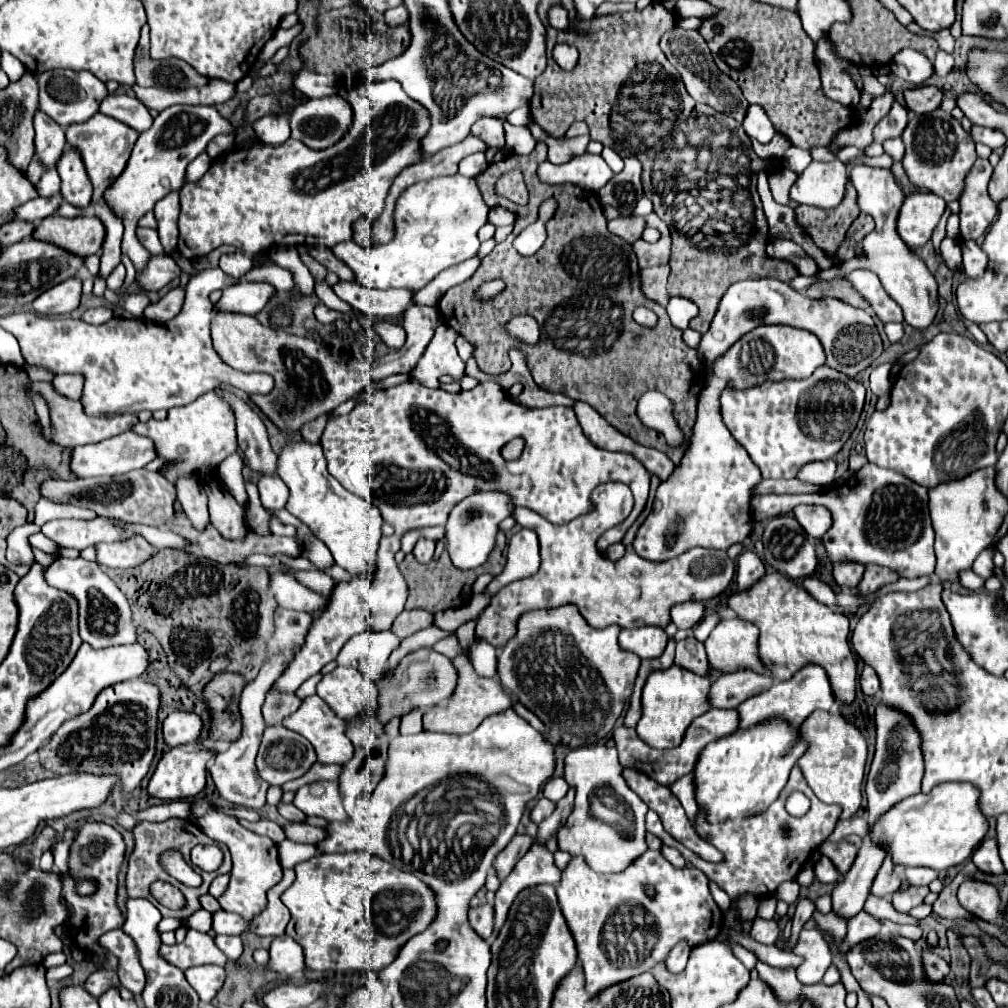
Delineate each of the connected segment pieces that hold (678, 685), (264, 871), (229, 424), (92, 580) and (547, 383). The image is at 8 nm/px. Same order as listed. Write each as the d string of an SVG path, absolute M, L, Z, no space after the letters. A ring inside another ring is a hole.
M671 665L669 669L663 671L653 671L643 687L643 699L641 699L643 717L637 725L639 737L655 749L679 747L691 721L711 709L709 689L711 689L711 681L707 677L695 675L693 671L683 669L679 665Z
M209 811L201 819L197 819L197 825L207 837L215 841L223 841L233 859L231 883L227 891L219 897L221 909L237 913L241 917L255 917L257 913L261 913L261 909L267 907L267 891L283 879L283 869L277 859L277 845L269 837L255 835L249 829L245 831L235 817L225 813Z
M213 391L197 397L193 403L185 407L175 407L169 411L169 417L165 421L149 419L147 423L137 423L135 433L147 435L155 441L159 457L169 461L165 475L175 483L179 475L193 475L199 477L199 473L205 467L215 469L221 459L237 451L237 433L235 433L235 421L233 413L229 413L229 405L221 401Z
M57 559L45 573L51 587L69 591L79 605L79 635L93 649L105 649L113 645L129 645L137 641L137 629L131 621L131 609L121 589L101 571L97 563L85 559Z
M537 143L535 151L531 153L531 157L517 157L517 155L509 155L501 161L503 169L497 169L497 163L493 165L493 169L485 169L485 173L481 173L481 177L477 177L477 183L481 185L481 193L495 189L497 179L501 179L503 173L511 171L511 169L521 169L523 177L525 177L525 185L529 189L529 203L527 205L517 205L505 197L501 197L501 207L507 207L511 211L515 211L519 217L523 217L517 225L515 231L499 245L495 245L495 249L483 257L481 267L477 269L477 273L461 283L451 287L439 301L439 309L443 315L443 321L447 327L455 329L459 335L467 337L469 341L473 341L473 345L477 345L477 365L481 371L489 373L489 375L499 375L505 373L509 369L509 349L513 345L519 345L521 341L517 341L515 337L511 337L509 333L505 333L505 323L515 317L515 315L531 315L537 319L539 329L541 329L541 337L537 345L525 347L527 353L527 365L533 373L535 383L551 393L563 393L575 401L583 401L589 403L595 411L599 411L609 423L613 423L613 427L617 427L621 433L629 435L631 439L635 439L641 445L647 447L655 447L659 451L663 451L675 465L679 465L679 459L683 455L683 445L679 447L671 447L667 445L663 433L645 427L639 417L637 417L637 401L645 391L657 389L663 395L667 395L673 401L673 417L679 425L679 429L683 431L685 439L689 439L691 427L695 423L695 409L697 409L697 395L701 389L693 391L693 383L695 381L695 371L691 367L691 361L695 361L695 365L701 365L697 351L687 347L681 339L681 331L673 329L669 315L665 311L665 307L657 305L655 301L647 299L643 295L643 291L639 289L641 285L641 277L639 277L639 265L637 265L637 257L631 249L631 245L627 241L621 241L619 237L611 235L607 231L607 219L603 215L603 205L597 199L595 193L585 191L573 183L563 183L563 185L547 185L537 177L537 165L541 161L547 159L545 147L541 143ZM555 197L559 201L559 209L555 213L555 217L551 221L547 221L547 241L545 245L535 253L535 265L525 265L525 257L521 257L515 249L513 249L513 239L521 233L523 227L527 227L529 223L537 221L537 209L539 205L549 199ZM501 277L507 281L507 289L505 293L501 293L501 297L495 297L489 303L479 303L475 299L475 289L487 281L487 279L495 279ZM645 305L649 309L653 309L659 315L659 323L655 329L643 329L643 327L635 327L633 321L633 309Z

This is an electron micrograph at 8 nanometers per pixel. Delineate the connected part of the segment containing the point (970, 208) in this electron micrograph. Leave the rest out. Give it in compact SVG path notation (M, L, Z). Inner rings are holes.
M977 159L969 177L965 179L965 191L959 199L961 203L961 239L977 239L985 235L989 225L997 215L997 207L989 201L987 185L993 167L987 159Z

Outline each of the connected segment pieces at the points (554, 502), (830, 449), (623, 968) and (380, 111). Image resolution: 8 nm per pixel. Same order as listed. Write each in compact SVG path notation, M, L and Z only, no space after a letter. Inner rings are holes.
M407 381L391 389L373 391L369 401L357 405L351 413L339 415L331 419L321 435L321 447L327 457L329 473L351 493L369 499L385 517L385 523L395 527L395 535L401 537L411 529L423 529L423 527L435 527L445 525L449 519L451 509L457 505L457 501L463 501L471 493L477 491L501 491L509 493L515 507L527 507L541 517L545 517L553 525L569 523L571 519L579 517L581 513L589 513L589 495L591 491L607 481L621 481L625 485L631 485L635 507L631 515L617 527L605 531L599 541L597 549L603 553L609 545L619 543L625 535L625 531L631 527L631 523L639 517L647 503L649 495L649 481L651 473L645 469L645 465L633 457L631 453L619 453L619 451L605 451L593 445L587 435L583 433L581 425L577 423L577 415L569 407L547 407L547 409L529 409L519 403L515 403L505 389L495 381L485 381L473 387L471 391L459 391L459 393L447 393L443 389L429 389L417 381ZM521 437L525 441L523 453L515 461L505 461L501 457L503 445L507 445L511 439ZM441 455L449 455L449 463L443 461ZM383 479L397 479L409 483L409 495L417 497L433 497L433 501L417 503L417 505L397 505L391 499L383 499L381 495L407 495L407 489L401 489L401 483L397 487L387 485Z
M819 367L809 379L801 379L801 381L791 381L791 379L783 379L783 381L765 381L763 385L757 385L753 389L745 389L745 391L733 391L733 389L727 389L725 395L721 395L721 413L723 413L723 421L727 425L727 429L731 431L731 435L737 439L739 445L743 445L751 457L751 461L761 469L761 475L763 479L793 479L797 477L799 469L805 465L805 463L811 463L811 461L825 461L825 459L831 459L833 455L837 455L841 451L841 447L845 445L845 441L851 437L857 421L859 421L859 415L863 411L863 403L865 403L865 387L861 383L857 383L855 379L849 379L845 377L843 373L837 373L835 369L829 369L829 367Z
M651 849L643 853L637 861L633 861L633 865L625 869L625 873L613 873L613 875L599 875L593 869L589 869L589 865L581 861L581 857L573 857L567 869L563 871L561 885L557 887L557 897L559 897L563 917L575 939L579 961L587 981L585 989L591 999L597 997L609 985L617 985L621 981L637 977L649 971L653 965L663 963L669 951L679 941L685 941L689 947L697 947L717 939L717 935L723 929L723 911L713 901L707 875L695 869L693 865L685 865L685 869L677 869L659 851L651 851ZM645 885L653 885L657 889L657 897L653 901L645 897ZM601 925L605 925L605 949L601 949Z
M377 81L377 83L365 83L365 85L355 85L351 89L343 87L339 91L339 95L351 105L353 109L353 123L349 127L349 131L345 133L345 137L341 141L337 141L335 145L327 147L327 149L309 149L307 145L299 145L299 141L287 139L281 147L271 147L271 145L261 145L257 143L253 149L237 149L231 151L219 159L213 161L209 173L205 173L205 177L201 177L201 181L193 183L193 185L183 185L181 189L181 215L179 215L179 253L187 259L197 259L203 257L207 253L211 253L213 249L221 247L221 245L233 245L237 249L241 249L247 255L257 255L257 253L267 253L271 249L271 245L323 245L333 249L337 243L343 241L351 241L353 239L353 223L359 221L361 217L365 217L369 221L369 225L375 225L379 215L385 209L385 199L387 193L395 181L395 177L409 165L415 165L421 161L423 151L421 151L421 139L427 135L427 109L413 101L411 97L405 95L405 91L401 89L401 85L397 81Z

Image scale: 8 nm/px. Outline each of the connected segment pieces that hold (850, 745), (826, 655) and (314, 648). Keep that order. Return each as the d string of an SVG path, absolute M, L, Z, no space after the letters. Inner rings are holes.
M817 711L799 727L801 739L809 743L807 753L799 759L799 767L823 803L841 805L845 819L851 819L861 807L861 783L867 763L867 743L861 731L851 725L839 711Z
M765 573L753 587L727 597L727 605L739 619L759 627L759 659L775 679L785 681L803 665L817 663L827 671L833 693L839 701L851 703L855 699L857 665L849 647L847 615L835 613L827 605L815 601L803 585L783 573Z
M381 542L377 551L377 577L373 583L367 583L367 579L361 577L353 578L349 583L337 583L333 589L331 605L313 621L305 643L301 647L301 653L293 659L289 669L279 677L275 683L277 689L295 693L303 681L307 681L311 675L319 673L327 663L331 663L337 653L341 651L341 645L353 633L361 633L367 629L373 631L385 631L393 625L395 617L403 611L407 601L407 583L399 571L395 554L400 550L400 542Z

